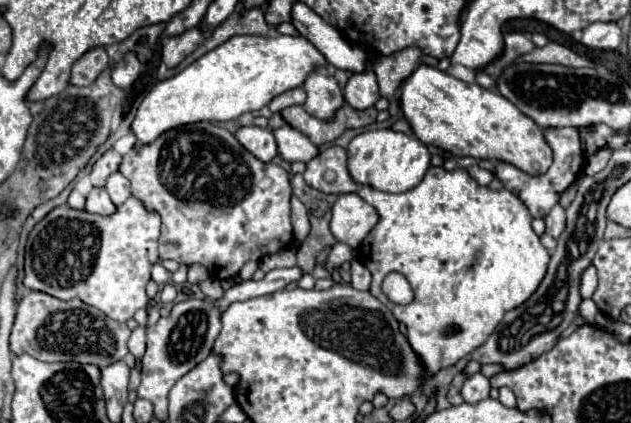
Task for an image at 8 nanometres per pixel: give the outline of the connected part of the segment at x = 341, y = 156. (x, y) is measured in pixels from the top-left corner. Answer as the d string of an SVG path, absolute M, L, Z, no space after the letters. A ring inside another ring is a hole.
M329 146L321 150L317 158L307 162L303 178L311 188L325 194L347 194L359 190L347 172L347 152L341 146Z

